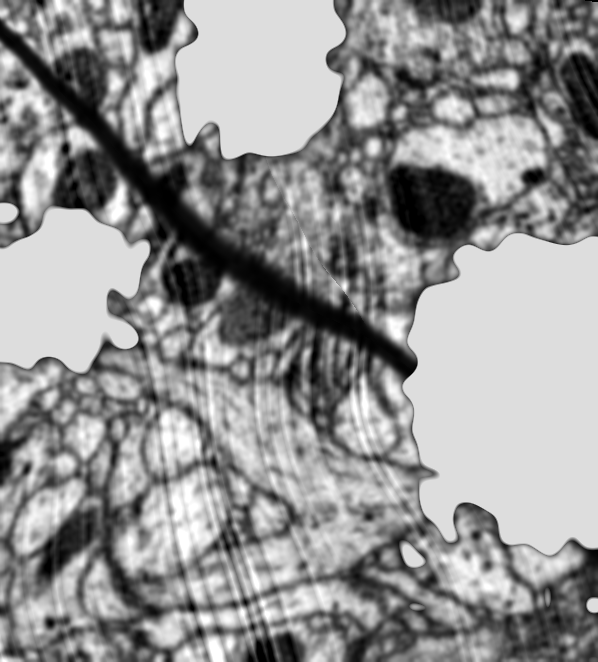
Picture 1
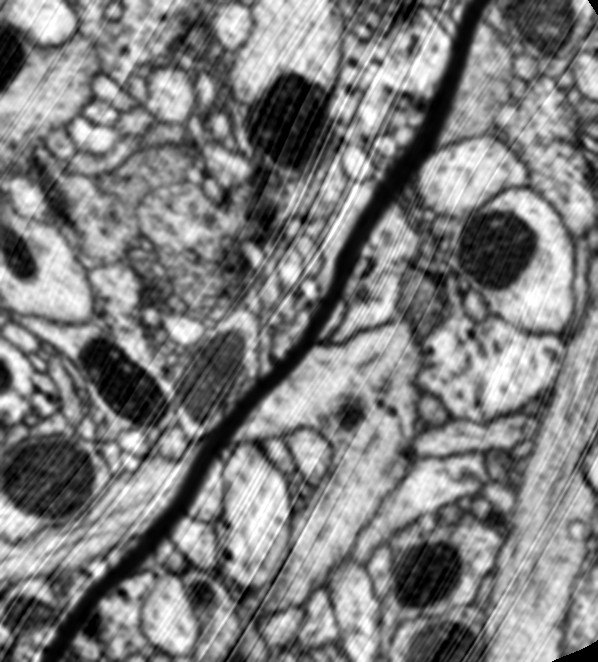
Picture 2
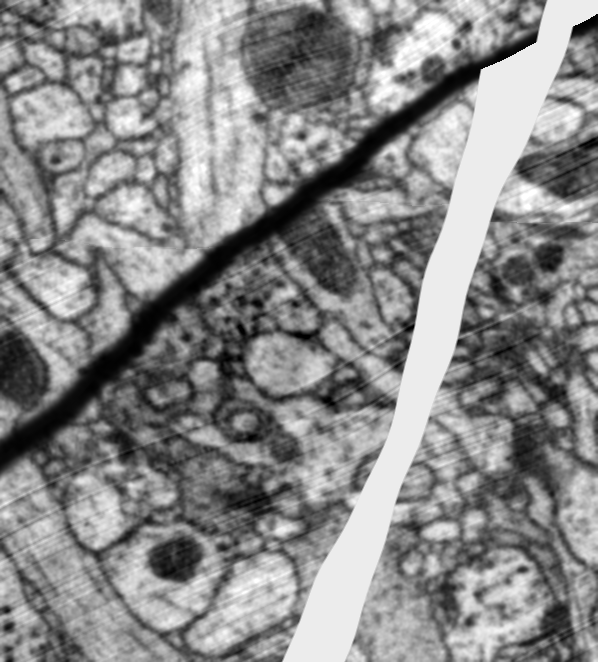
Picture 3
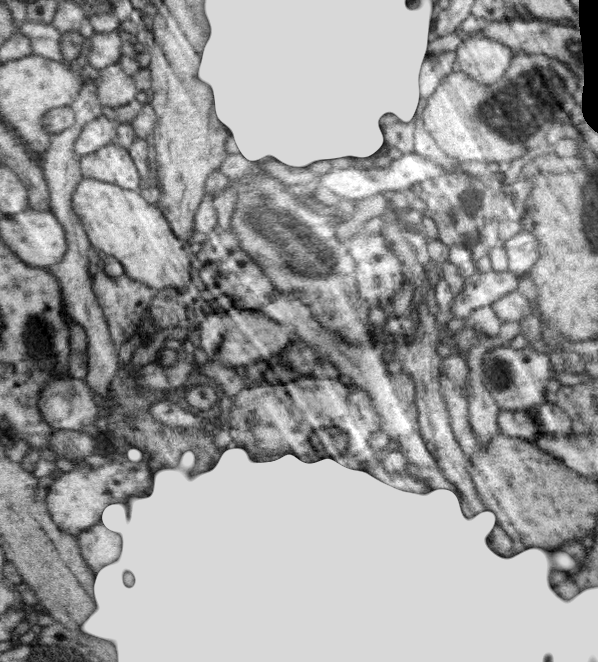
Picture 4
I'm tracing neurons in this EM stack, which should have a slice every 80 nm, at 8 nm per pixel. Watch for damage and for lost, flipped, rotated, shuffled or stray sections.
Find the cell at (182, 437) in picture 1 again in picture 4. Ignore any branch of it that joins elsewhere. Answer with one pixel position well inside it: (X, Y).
(113, 164)

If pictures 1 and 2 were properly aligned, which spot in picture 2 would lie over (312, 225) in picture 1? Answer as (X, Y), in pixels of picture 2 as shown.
(229, 233)

